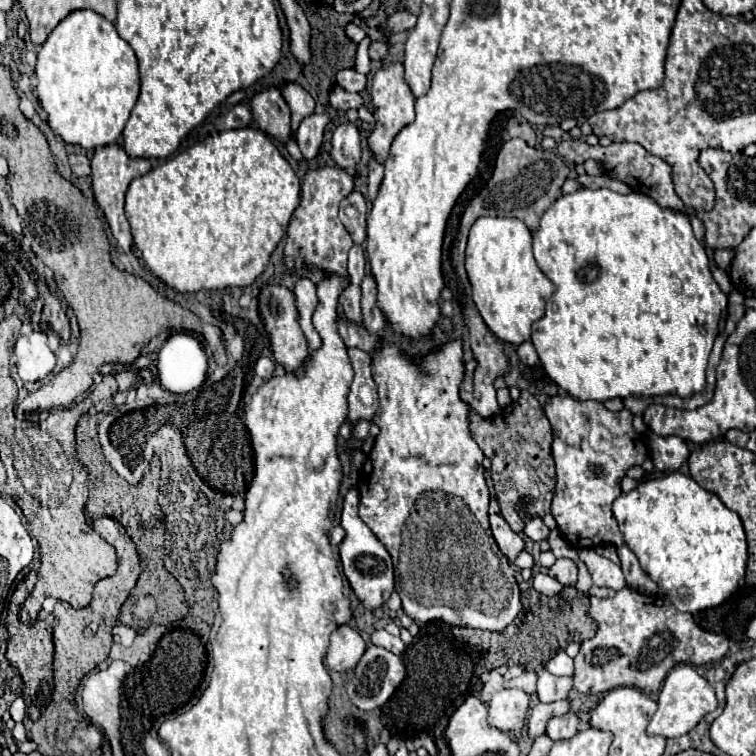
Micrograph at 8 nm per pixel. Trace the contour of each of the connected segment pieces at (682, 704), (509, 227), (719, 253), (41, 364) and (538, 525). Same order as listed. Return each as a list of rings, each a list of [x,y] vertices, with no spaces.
[[[675,665],[665,677],[657,705],[659,709],[655,711],[647,727],[647,733],[669,739],[669,737],[681,737],[689,733],[707,713],[711,713],[717,707],[717,697],[715,697],[713,687],[707,683],[707,679],[701,677],[691,665]]]
[[[479,217],[465,251],[465,269],[473,301],[485,325],[501,339],[521,345],[531,337],[531,323],[541,319],[555,285],[541,273],[533,259],[531,231],[515,217]]]
[[[717,249],[717,251],[715,251],[715,263],[717,263],[723,271],[729,269],[731,259],[733,259],[733,251],[731,251],[731,249]]]
[[[45,331],[19,335],[13,351],[17,355],[17,373],[23,381],[41,381],[55,367],[55,353],[49,347]]]
[[[533,517],[527,525],[525,525],[525,535],[529,537],[529,539],[533,539],[533,541],[545,541],[547,537],[549,537],[549,529],[547,529],[547,525],[543,523],[543,519],[541,517]]]

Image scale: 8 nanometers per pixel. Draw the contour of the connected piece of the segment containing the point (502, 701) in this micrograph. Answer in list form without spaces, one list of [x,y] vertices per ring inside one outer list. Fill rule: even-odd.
[[[503,689],[489,703],[489,725],[521,737],[529,713],[529,695],[519,689]]]

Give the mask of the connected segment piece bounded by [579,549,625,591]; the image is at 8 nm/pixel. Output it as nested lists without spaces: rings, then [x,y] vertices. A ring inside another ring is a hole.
[[[581,549],[579,559],[589,569],[591,577],[593,577],[593,583],[597,587],[609,587],[609,589],[615,589],[615,591],[625,587],[625,577],[623,577],[621,567],[611,563],[605,557],[597,555],[593,549]]]

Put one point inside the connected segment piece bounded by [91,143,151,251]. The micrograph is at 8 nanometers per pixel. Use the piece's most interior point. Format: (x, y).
(113, 170)

